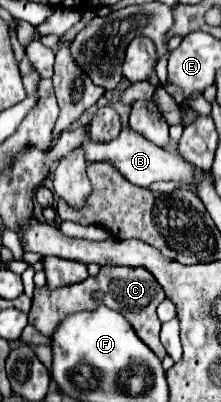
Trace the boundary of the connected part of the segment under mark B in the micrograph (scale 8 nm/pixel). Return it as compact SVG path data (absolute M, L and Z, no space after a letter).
M122 129L122 133L108 141L108 143L94 143L90 137L84 139L82 143L84 153L86 153L86 161L108 161L112 163L130 183L140 185L140 187L148 187L154 181L174 181L180 187L192 187L194 185L194 167L190 163L186 163L182 157L160 149L158 145L154 145L152 141L148 141L146 137L142 137L140 133L136 133L134 129Z

